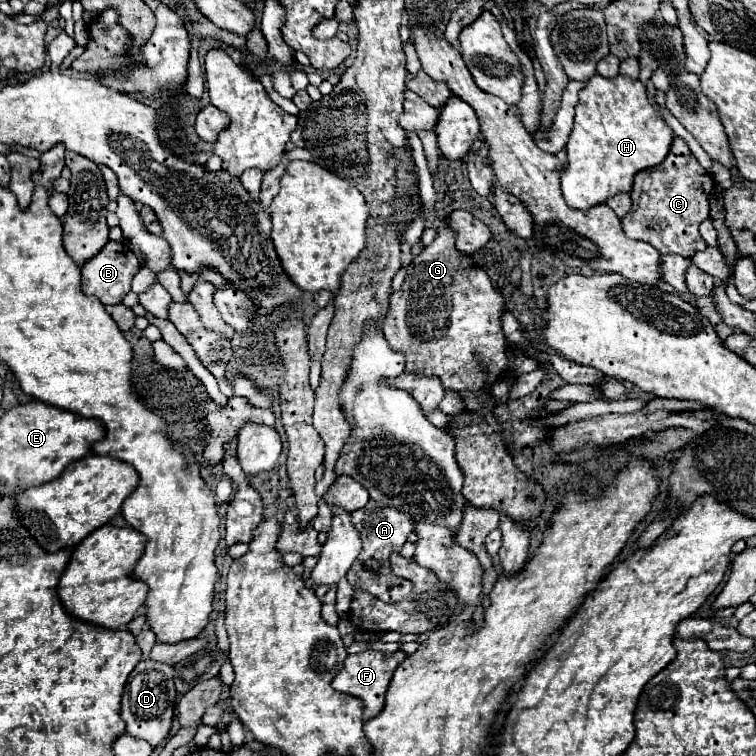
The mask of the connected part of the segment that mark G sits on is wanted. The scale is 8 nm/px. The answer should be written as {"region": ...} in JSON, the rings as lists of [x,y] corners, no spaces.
{"region":[[[450,218],[436,228],[436,238],[432,244],[412,258],[406,268],[406,280],[398,292],[390,296],[390,310],[384,318],[384,338],[388,344],[402,352],[406,358],[404,372],[420,376],[438,376],[446,390],[456,392],[478,392],[496,382],[502,374],[508,372],[508,354],[506,354],[506,336],[502,330],[502,314],[506,312],[506,300],[502,292],[492,284],[488,274],[474,264],[468,254],[462,254],[454,242],[454,230]]]}

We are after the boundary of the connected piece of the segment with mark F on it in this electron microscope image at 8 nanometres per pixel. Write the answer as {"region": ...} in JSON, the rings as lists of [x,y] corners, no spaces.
{"region":[[[364,650],[360,654],[348,656],[344,662],[342,672],[332,680],[332,688],[350,696],[356,696],[364,702],[364,720],[374,718],[380,710],[382,710],[382,702],[384,702],[384,694],[386,694],[389,682],[396,670],[396,666],[400,662],[404,662],[406,654],[402,650],[394,652],[394,654],[382,654],[376,650]]]}

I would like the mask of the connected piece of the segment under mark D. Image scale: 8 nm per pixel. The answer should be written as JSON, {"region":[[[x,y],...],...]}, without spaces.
{"region":[[[142,660],[130,674],[130,682],[126,684],[122,696],[122,720],[126,722],[126,732],[134,738],[146,740],[150,746],[158,746],[170,732],[170,722],[176,704],[176,688],[174,688],[174,670],[168,664]]]}

